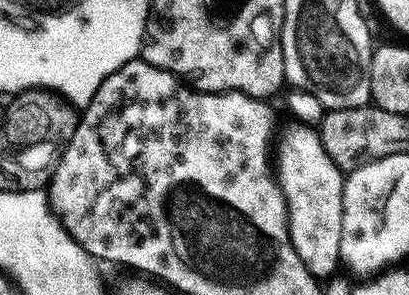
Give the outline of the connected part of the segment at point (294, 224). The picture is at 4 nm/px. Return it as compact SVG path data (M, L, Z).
M294 126L278 140L276 181L286 200L286 223L290 241L305 262L307 270L318 278L328 278L339 267L342 222L343 169L337 168L324 150L317 131L310 126Z

